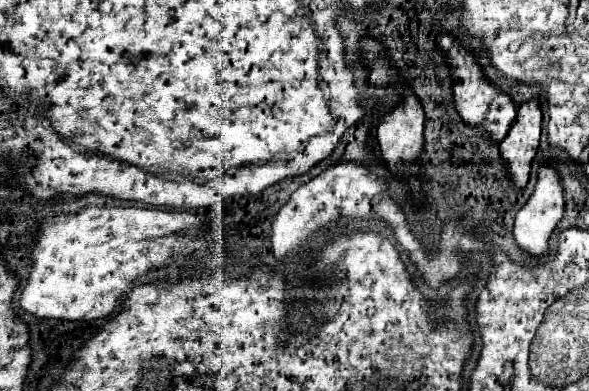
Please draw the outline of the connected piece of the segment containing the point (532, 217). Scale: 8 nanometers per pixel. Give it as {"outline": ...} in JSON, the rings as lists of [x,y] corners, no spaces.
{"outline":[[[540,168],[538,174],[538,184],[534,188],[534,194],[526,202],[526,206],[516,214],[514,222],[514,240],[522,252],[534,258],[542,258],[548,252],[548,242],[552,232],[556,230],[558,222],[562,220],[564,214],[564,198],[562,198],[562,186],[558,182],[558,174],[552,168]]]}

